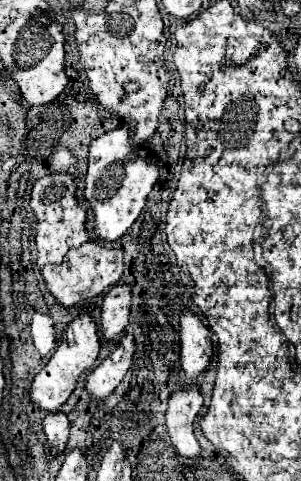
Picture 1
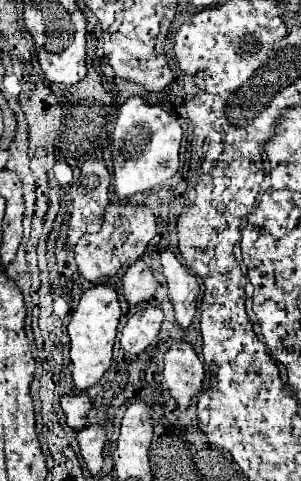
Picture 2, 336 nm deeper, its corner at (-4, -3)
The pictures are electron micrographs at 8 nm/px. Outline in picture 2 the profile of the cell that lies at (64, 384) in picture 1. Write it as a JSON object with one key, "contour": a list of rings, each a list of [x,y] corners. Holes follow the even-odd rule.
{"contour":[[[96,284],[82,294],[78,308],[72,312],[72,320],[68,324],[68,334],[72,342],[72,348],[70,348],[72,378],[76,384],[74,392],[88,390],[110,368],[112,346],[114,346],[120,314],[122,312],[120,312],[120,302],[118,302],[118,292],[112,284]]]}

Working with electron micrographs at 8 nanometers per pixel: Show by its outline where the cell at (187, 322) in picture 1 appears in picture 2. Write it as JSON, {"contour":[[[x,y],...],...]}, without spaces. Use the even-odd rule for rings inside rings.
{"contour":[[[172,250],[162,252],[162,270],[170,288],[170,302],[176,312],[176,322],[182,328],[192,324],[196,314],[196,298],[198,298],[198,280],[182,266]]]}

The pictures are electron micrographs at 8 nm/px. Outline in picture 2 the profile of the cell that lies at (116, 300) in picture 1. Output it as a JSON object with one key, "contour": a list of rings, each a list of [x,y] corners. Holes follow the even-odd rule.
{"contour":[[[136,260],[130,264],[122,278],[122,288],[124,288],[124,298],[130,306],[136,306],[144,300],[150,300],[152,294],[158,288],[156,278],[152,276],[152,270],[146,266],[144,260]]]}

